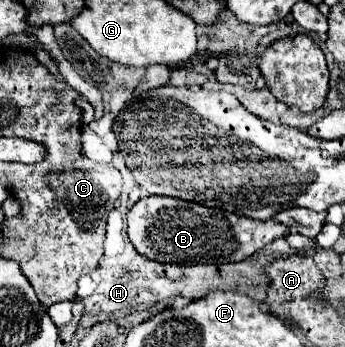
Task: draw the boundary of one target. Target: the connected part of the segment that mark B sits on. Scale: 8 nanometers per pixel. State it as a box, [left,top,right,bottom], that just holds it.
[127,197,289,265]

